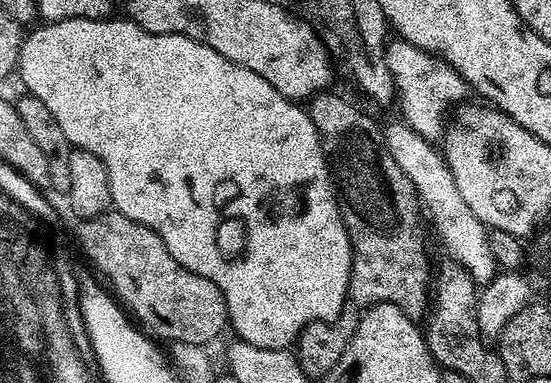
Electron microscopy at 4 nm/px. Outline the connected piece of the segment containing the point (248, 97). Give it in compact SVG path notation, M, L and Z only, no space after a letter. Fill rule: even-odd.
M118 16L108 18L69 18L63 22L38 24L38 27L31 34L29 31L23 37L22 47L18 49L17 77L22 77L22 82L26 85L25 89L29 93L34 94L36 100L44 100L44 105L48 108L48 112L52 112L52 116L56 116L56 124L60 124L60 128L64 131L64 136L69 140L71 147L79 150L91 150L93 154L100 156L100 160L108 172L108 184L112 192L113 209L117 213L128 216L140 224L152 228L152 232L156 232L156 236L160 236L160 240L164 240L164 248L168 248L170 255L181 266L188 268L192 272L196 272L202 278L212 280L212 284L216 284L220 288L220 292L226 301L226 316L229 329L231 331L234 329L238 333L235 335L241 341L252 344L256 348L272 348L273 350L284 350L293 347L298 341L298 333L309 322L321 322L332 319L341 312L343 306L347 305L348 291L350 288L350 269L352 268L352 260L354 259L354 253L350 251L350 237L346 231L346 225L342 222L340 198L336 193L336 187L332 181L326 154L322 151L322 141L318 138L317 128L312 124L309 113L299 103L292 102L290 99L280 96L280 92L276 92L276 88L272 88L272 84L268 84L268 80L264 80L264 76L256 76L256 72L252 72L248 68L244 68L240 64L236 64L232 60L220 56L220 52L216 52L212 48L208 48L188 36L184 36L183 34L153 34L144 28L140 28L134 22L123 20L121 17L119 18Z

